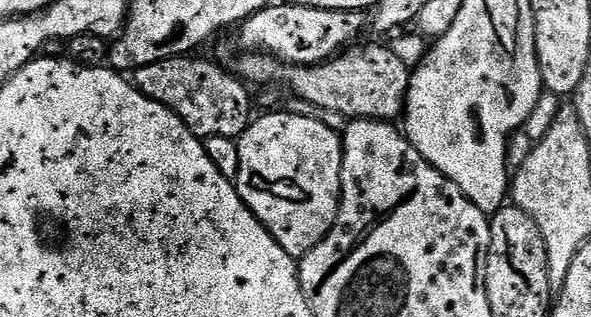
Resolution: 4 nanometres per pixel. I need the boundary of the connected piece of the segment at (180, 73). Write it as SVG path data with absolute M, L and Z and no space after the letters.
M200 56L167 58L158 60L158 64L146 64L146 68L135 70L134 85L150 100L173 110L196 138L226 136L239 139L254 118L249 87L231 69L223 70L216 62L196 57Z

